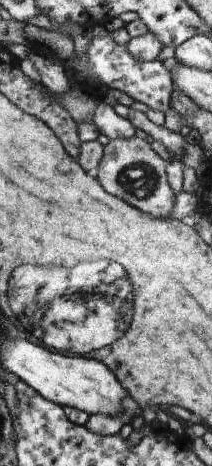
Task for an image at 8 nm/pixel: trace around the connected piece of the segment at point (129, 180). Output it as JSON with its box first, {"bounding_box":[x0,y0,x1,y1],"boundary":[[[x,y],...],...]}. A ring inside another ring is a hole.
{"bounding_box":[97,136,176,218],"boundary":[[[137,136],[117,138],[104,146],[104,152],[103,159],[97,166],[97,178],[99,182],[103,182],[103,186],[107,186],[109,194],[115,194],[125,202],[131,202],[131,206],[153,218],[170,217],[176,194],[170,182],[167,182],[167,162],[159,154],[155,154],[155,150],[149,146],[149,140]]]}

